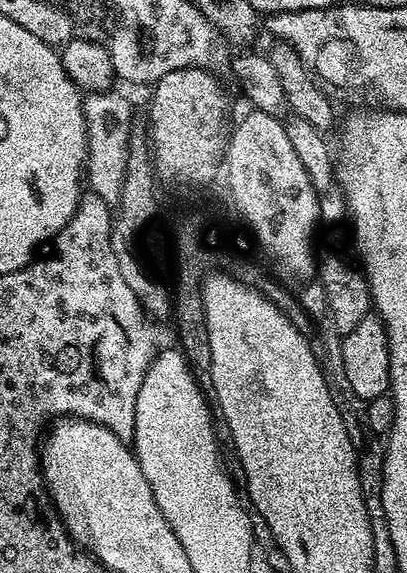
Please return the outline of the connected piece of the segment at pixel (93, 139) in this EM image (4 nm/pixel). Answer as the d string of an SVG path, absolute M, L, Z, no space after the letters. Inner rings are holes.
M116 90L88 91L83 98L83 113L87 123L87 163L85 180L90 191L109 206L118 205L121 186L127 169L131 121L131 104Z

